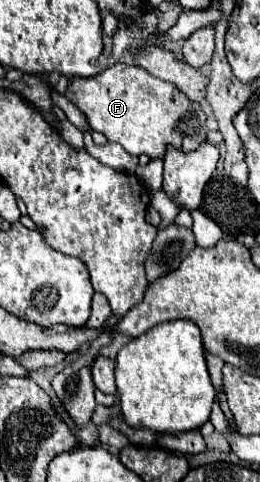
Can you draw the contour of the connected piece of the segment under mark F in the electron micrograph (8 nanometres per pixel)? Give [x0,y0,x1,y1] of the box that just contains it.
[65,63,207,159]

